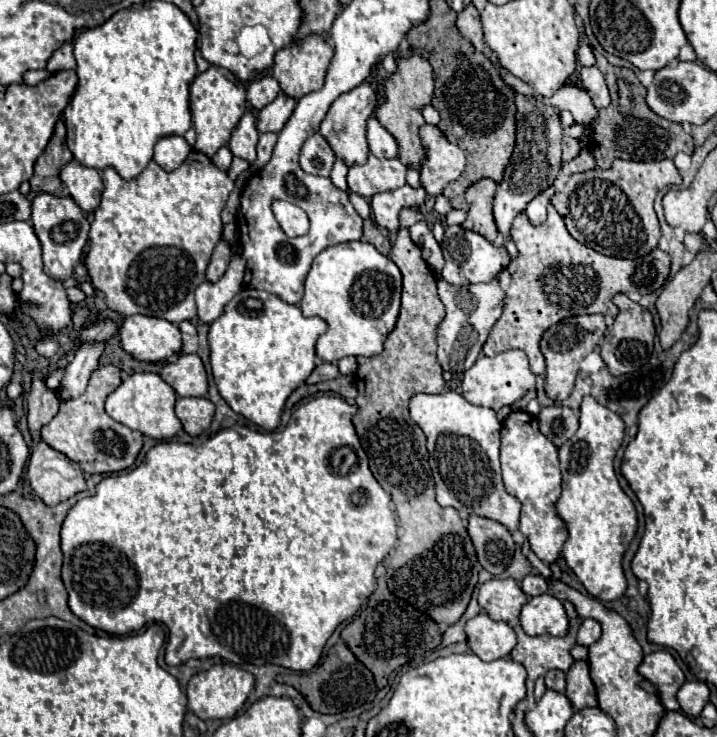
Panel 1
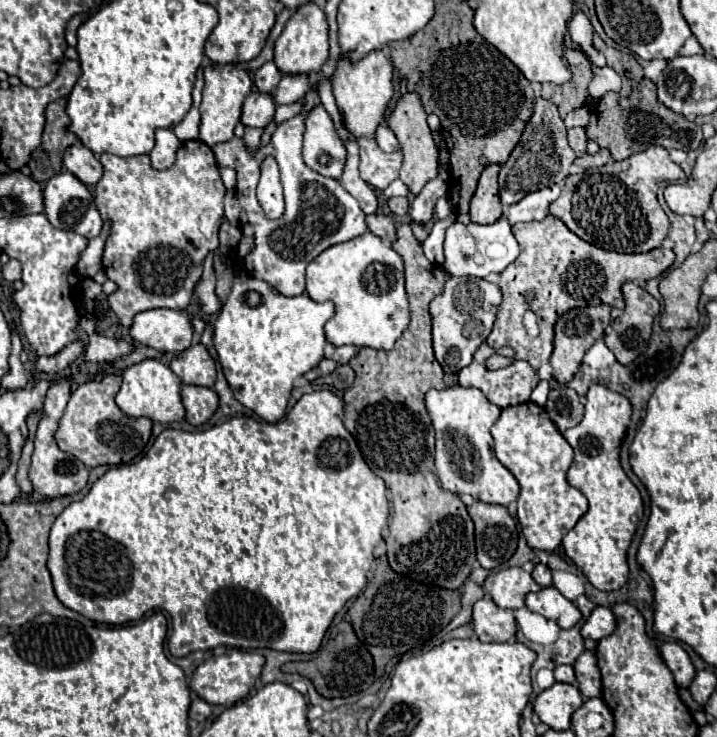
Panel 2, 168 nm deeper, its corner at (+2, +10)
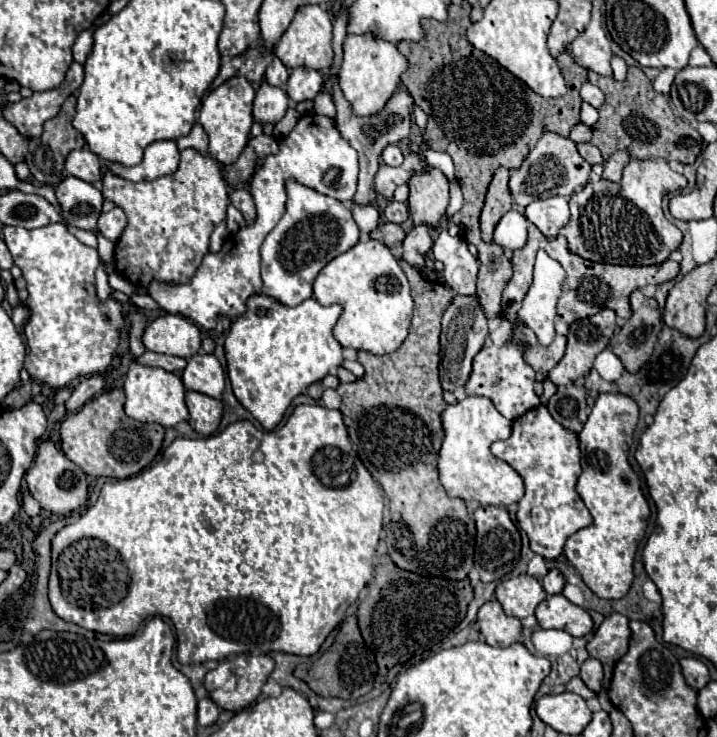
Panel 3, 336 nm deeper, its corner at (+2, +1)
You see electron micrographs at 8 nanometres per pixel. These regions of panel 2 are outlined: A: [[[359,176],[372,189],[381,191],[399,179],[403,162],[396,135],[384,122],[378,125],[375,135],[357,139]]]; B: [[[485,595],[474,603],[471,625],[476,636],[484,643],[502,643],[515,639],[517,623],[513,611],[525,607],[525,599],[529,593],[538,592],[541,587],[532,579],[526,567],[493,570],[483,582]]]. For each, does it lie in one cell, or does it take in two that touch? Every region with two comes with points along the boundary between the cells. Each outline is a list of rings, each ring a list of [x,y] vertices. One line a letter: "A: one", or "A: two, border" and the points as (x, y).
A: two, border (373, 137), (375, 143), (385, 151), (391, 152), (399, 149)
B: two, border (485, 595), (487, 594), (498, 606), (509, 608), (512, 611)

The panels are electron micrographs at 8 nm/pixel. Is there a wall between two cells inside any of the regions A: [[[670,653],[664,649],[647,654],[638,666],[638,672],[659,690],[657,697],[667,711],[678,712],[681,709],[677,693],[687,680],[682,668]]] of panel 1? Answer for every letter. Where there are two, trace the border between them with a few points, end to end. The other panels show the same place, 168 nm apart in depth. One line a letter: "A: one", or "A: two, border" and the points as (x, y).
A: one

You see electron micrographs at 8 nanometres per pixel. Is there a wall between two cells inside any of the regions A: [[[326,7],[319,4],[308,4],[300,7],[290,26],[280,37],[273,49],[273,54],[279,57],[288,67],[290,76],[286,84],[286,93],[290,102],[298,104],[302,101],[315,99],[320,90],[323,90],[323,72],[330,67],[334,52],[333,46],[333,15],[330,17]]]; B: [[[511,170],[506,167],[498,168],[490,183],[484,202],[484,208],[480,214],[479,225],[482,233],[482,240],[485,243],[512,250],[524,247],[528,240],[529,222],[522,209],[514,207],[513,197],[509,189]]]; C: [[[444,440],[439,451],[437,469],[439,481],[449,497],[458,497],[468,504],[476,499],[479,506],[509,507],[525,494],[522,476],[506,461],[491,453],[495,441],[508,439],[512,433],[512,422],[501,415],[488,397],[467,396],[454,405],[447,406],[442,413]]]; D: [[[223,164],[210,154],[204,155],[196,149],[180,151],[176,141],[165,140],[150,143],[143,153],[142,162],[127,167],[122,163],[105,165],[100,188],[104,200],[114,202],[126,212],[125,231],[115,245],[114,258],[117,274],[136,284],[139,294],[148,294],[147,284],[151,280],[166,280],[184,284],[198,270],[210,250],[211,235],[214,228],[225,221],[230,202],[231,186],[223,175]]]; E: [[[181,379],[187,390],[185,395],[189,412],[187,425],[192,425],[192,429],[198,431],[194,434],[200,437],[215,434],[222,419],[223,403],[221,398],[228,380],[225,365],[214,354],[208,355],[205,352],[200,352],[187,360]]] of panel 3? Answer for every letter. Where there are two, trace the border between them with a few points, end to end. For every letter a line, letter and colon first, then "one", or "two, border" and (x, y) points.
A: two, border (289, 70), (296, 66), (307, 66), (322, 72)
B: two, border (513, 207), (494, 227), (493, 244)
C: one
D: two, border (181, 152), (173, 172), (152, 180), (128, 180), (105, 169)
E: two, border (187, 390), (197, 390), (220, 399)

